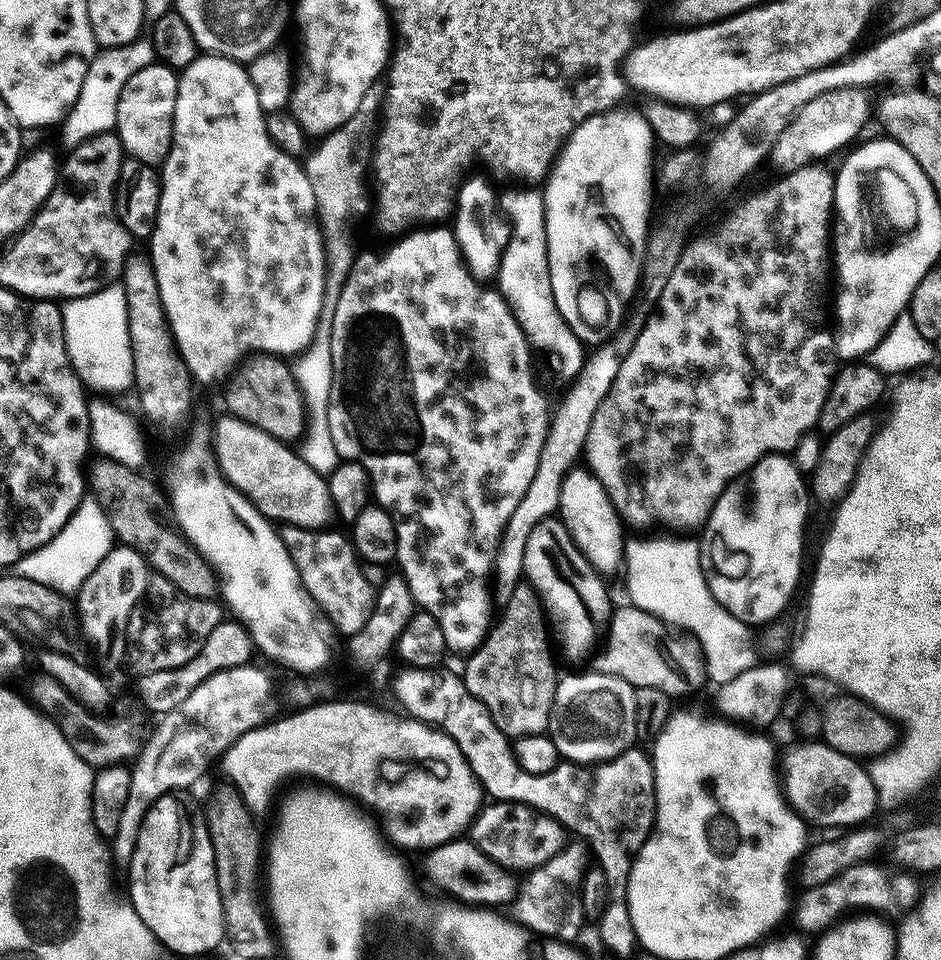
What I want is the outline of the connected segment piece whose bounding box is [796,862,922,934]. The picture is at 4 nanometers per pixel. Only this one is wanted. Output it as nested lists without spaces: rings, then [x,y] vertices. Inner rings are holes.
[[[869,862],[854,866],[825,884],[809,887],[807,889],[809,892],[805,894],[796,916],[796,924],[801,928],[797,929],[804,934],[809,934],[808,932],[820,934],[833,927],[834,922],[848,914],[843,912],[848,912],[851,908],[869,908],[867,910],[869,913],[883,914],[888,918],[892,918],[890,916],[900,918],[912,912],[922,896],[920,884],[911,871],[900,871],[902,872],[891,872],[890,869],[883,868],[880,862]]]

